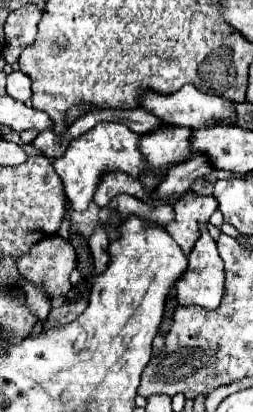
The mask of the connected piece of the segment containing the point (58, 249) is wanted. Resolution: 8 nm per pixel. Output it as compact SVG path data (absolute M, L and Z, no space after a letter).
M43 238L31 246L29 254L17 260L19 274L31 286L39 286L49 298L65 296L71 290L69 274L77 264L73 246L63 238Z

